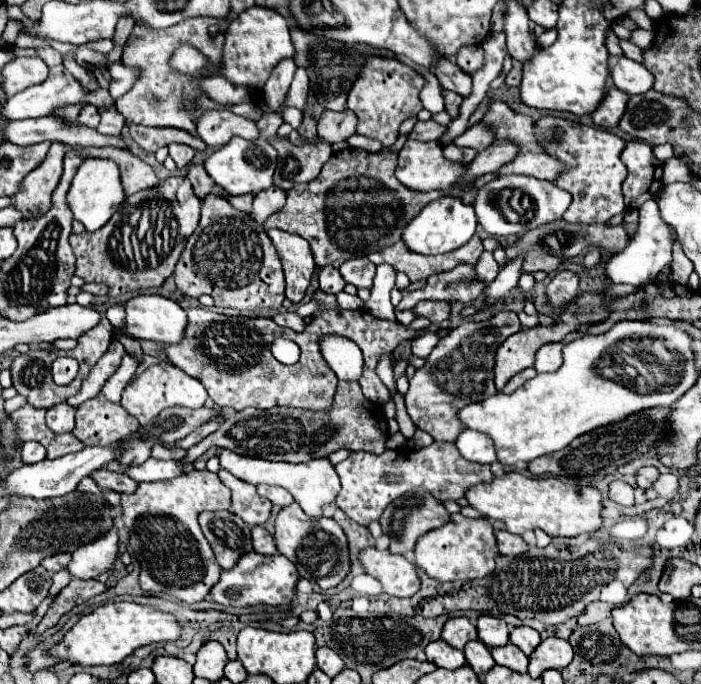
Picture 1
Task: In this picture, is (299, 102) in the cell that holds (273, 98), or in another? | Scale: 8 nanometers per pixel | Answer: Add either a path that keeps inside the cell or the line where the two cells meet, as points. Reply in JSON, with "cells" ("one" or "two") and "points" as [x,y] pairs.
{"cells":"two","points":[[283,107],[294,74],[296,73],[297,67]]}

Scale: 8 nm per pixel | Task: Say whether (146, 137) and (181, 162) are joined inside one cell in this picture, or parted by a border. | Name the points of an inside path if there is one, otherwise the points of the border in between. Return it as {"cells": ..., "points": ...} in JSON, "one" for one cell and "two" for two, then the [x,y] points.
{"cells":"two","points":[[168,147],[170,144],[173,143],[185,144],[187,147],[193,148],[196,152]]}

